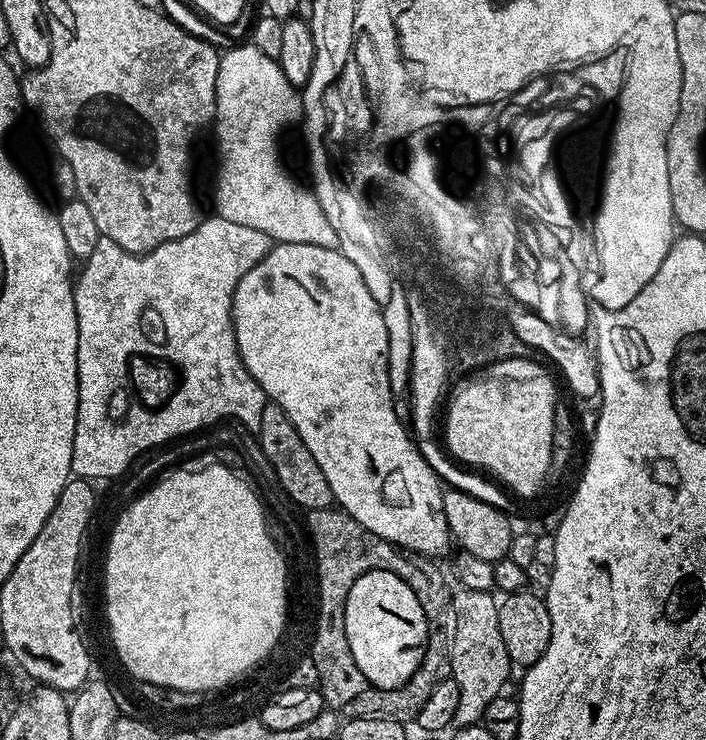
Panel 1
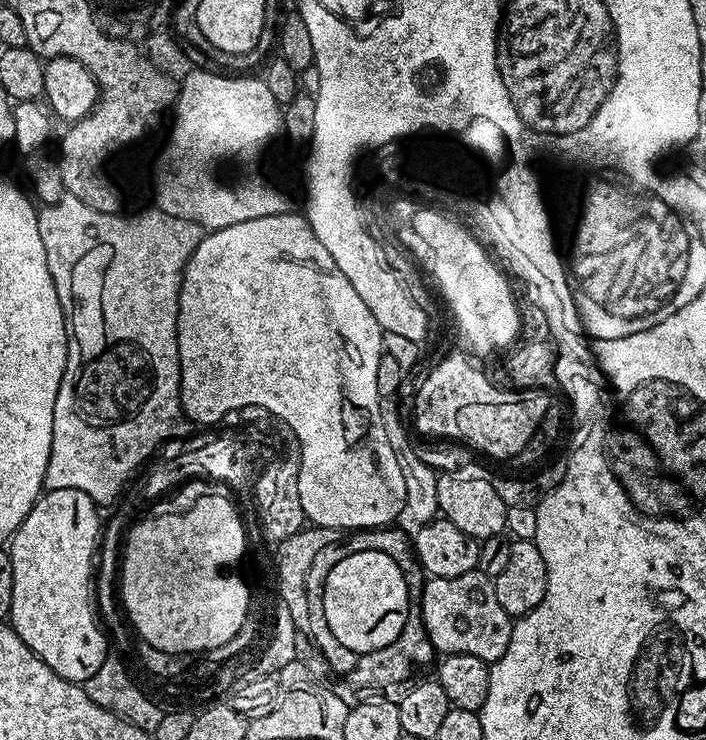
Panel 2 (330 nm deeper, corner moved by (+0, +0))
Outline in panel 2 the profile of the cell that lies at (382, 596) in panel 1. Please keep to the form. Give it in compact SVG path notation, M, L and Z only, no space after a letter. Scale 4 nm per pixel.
M376 546L342 558L326 578L325 610L334 638L358 654L381 650L394 642L408 612L406 578L399 559L393 553L391 556L388 552L379 552Z

